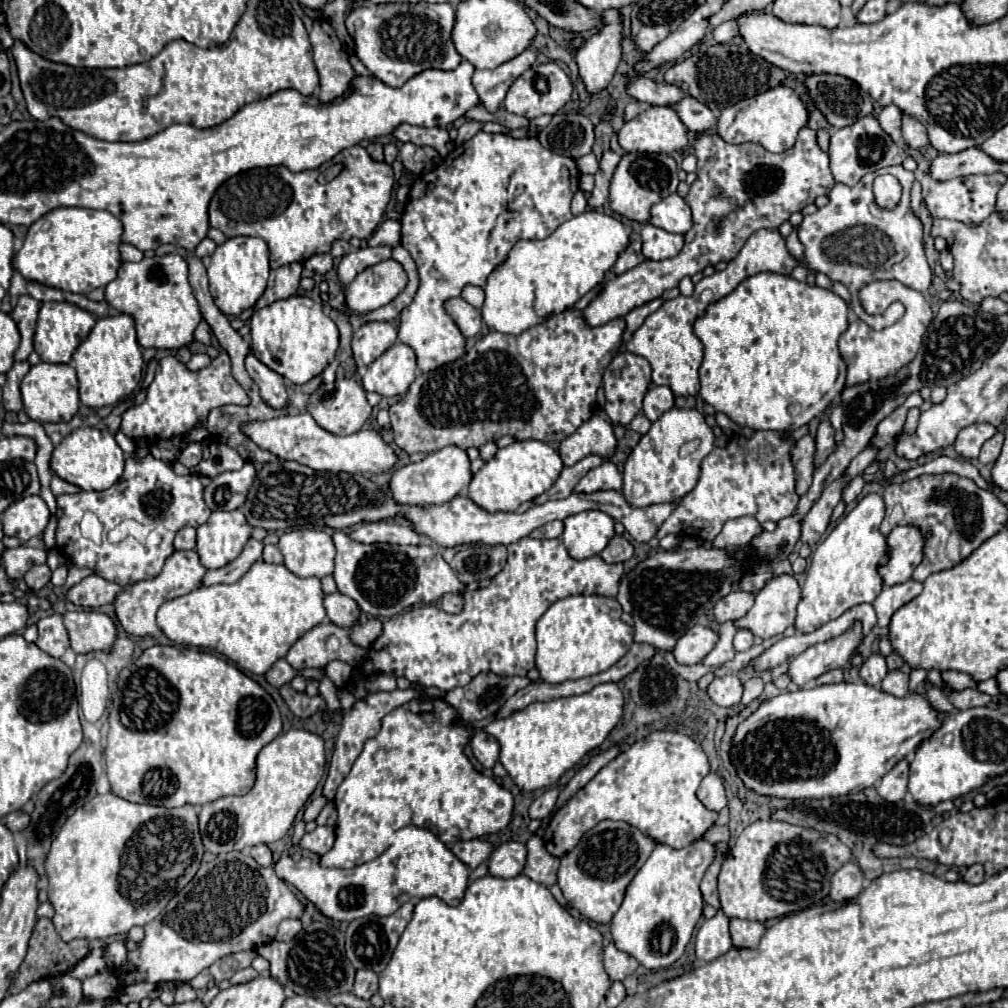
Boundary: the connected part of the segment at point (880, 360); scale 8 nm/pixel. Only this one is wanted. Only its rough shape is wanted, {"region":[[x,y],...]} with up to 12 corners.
{"region":[[905,289],[905,315],[839,337],[847,387],[891,377],[917,355],[929,301]]}

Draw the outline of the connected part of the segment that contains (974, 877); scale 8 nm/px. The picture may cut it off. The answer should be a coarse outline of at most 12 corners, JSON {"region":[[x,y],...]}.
{"region":[[971,865],[963,875],[967,883],[977,885],[985,879],[981,865]]}

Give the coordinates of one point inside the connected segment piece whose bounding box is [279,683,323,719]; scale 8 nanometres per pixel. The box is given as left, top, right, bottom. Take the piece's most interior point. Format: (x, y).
(303, 706)

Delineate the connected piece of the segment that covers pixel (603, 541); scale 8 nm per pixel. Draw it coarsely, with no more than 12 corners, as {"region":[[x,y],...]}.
{"region":[[593,509],[567,517],[561,539],[573,559],[599,555],[613,519]]}

